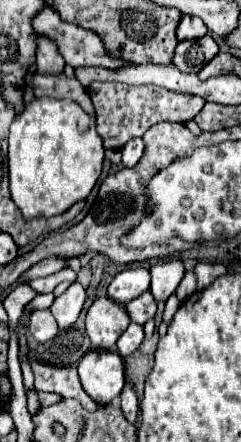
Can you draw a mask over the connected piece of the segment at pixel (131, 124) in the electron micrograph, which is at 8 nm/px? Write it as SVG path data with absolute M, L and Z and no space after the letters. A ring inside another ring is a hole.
M95 81L87 87L95 113L97 113L97 133L103 139L105 149L121 149L131 137L141 137L151 125L161 121L173 121L173 123L185 123L193 119L205 105L203 97L177 93L169 89L161 89L155 85L137 85L129 87L123 83L101 83Z

